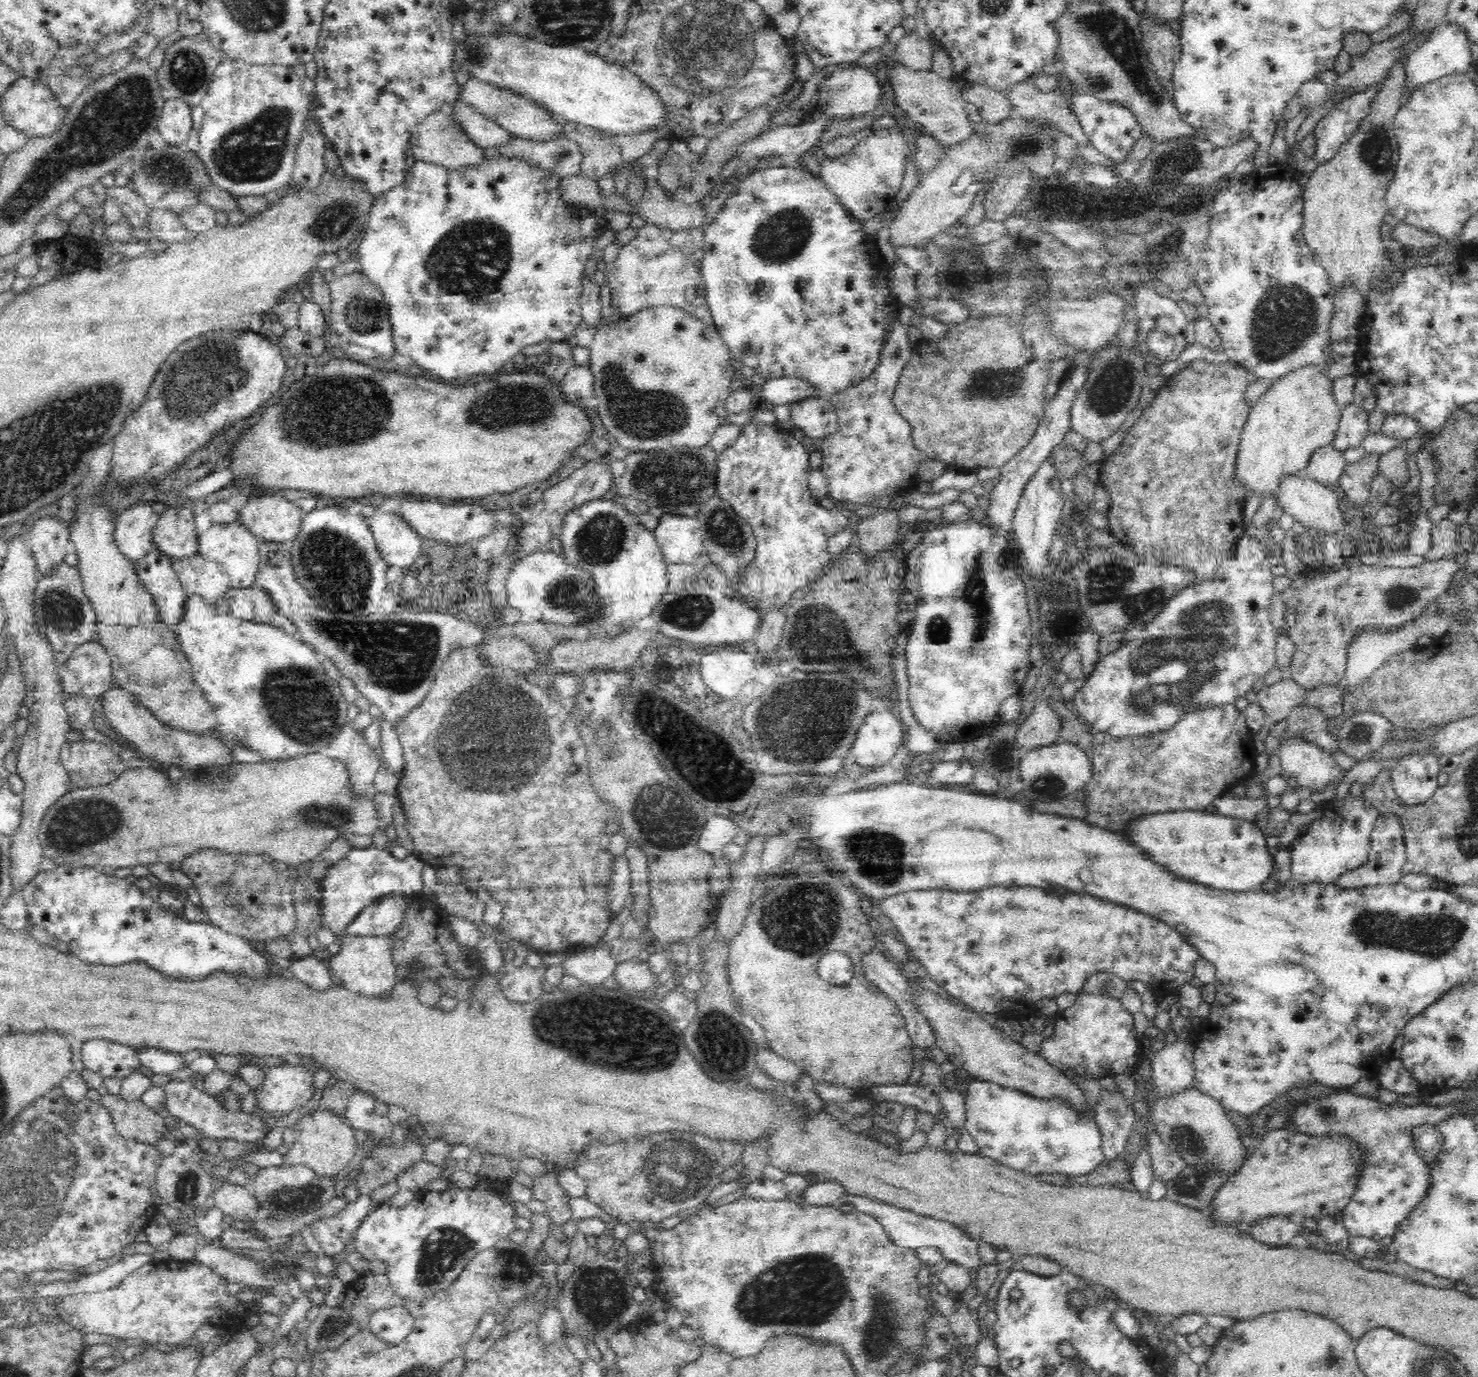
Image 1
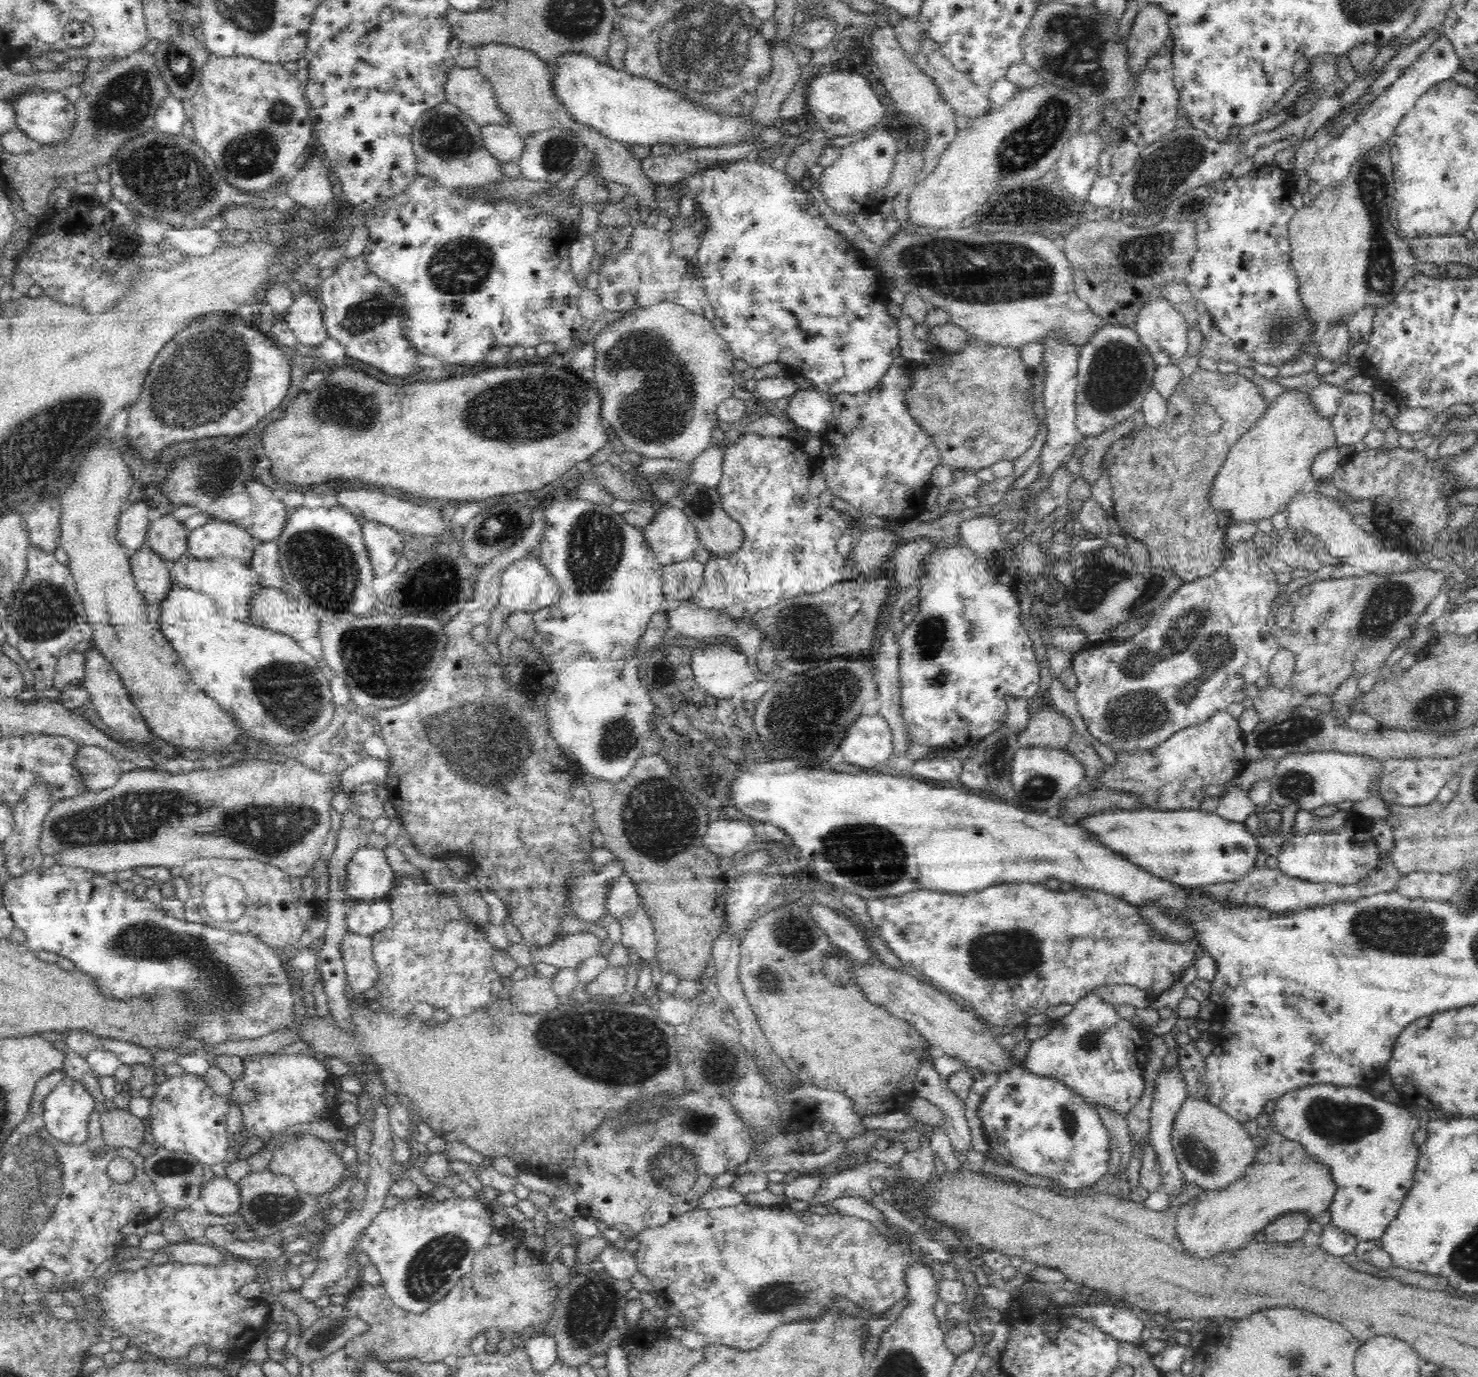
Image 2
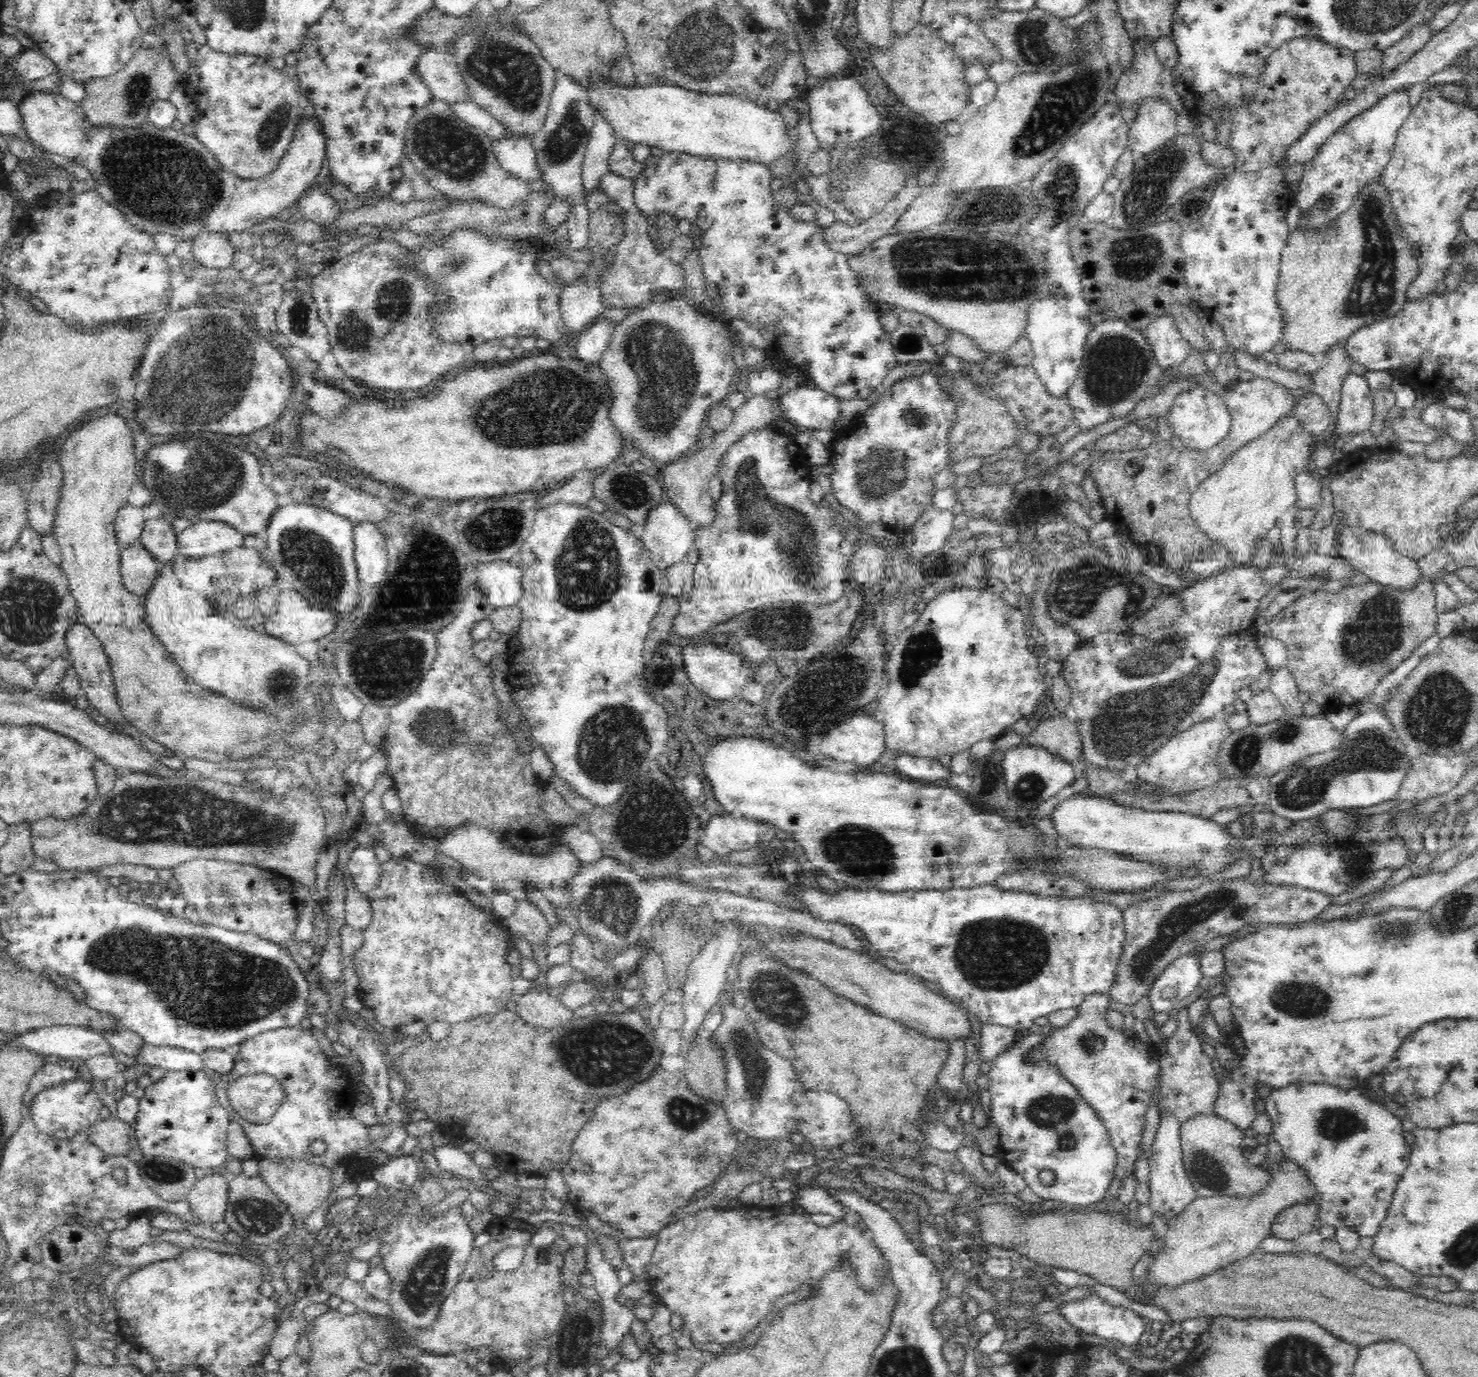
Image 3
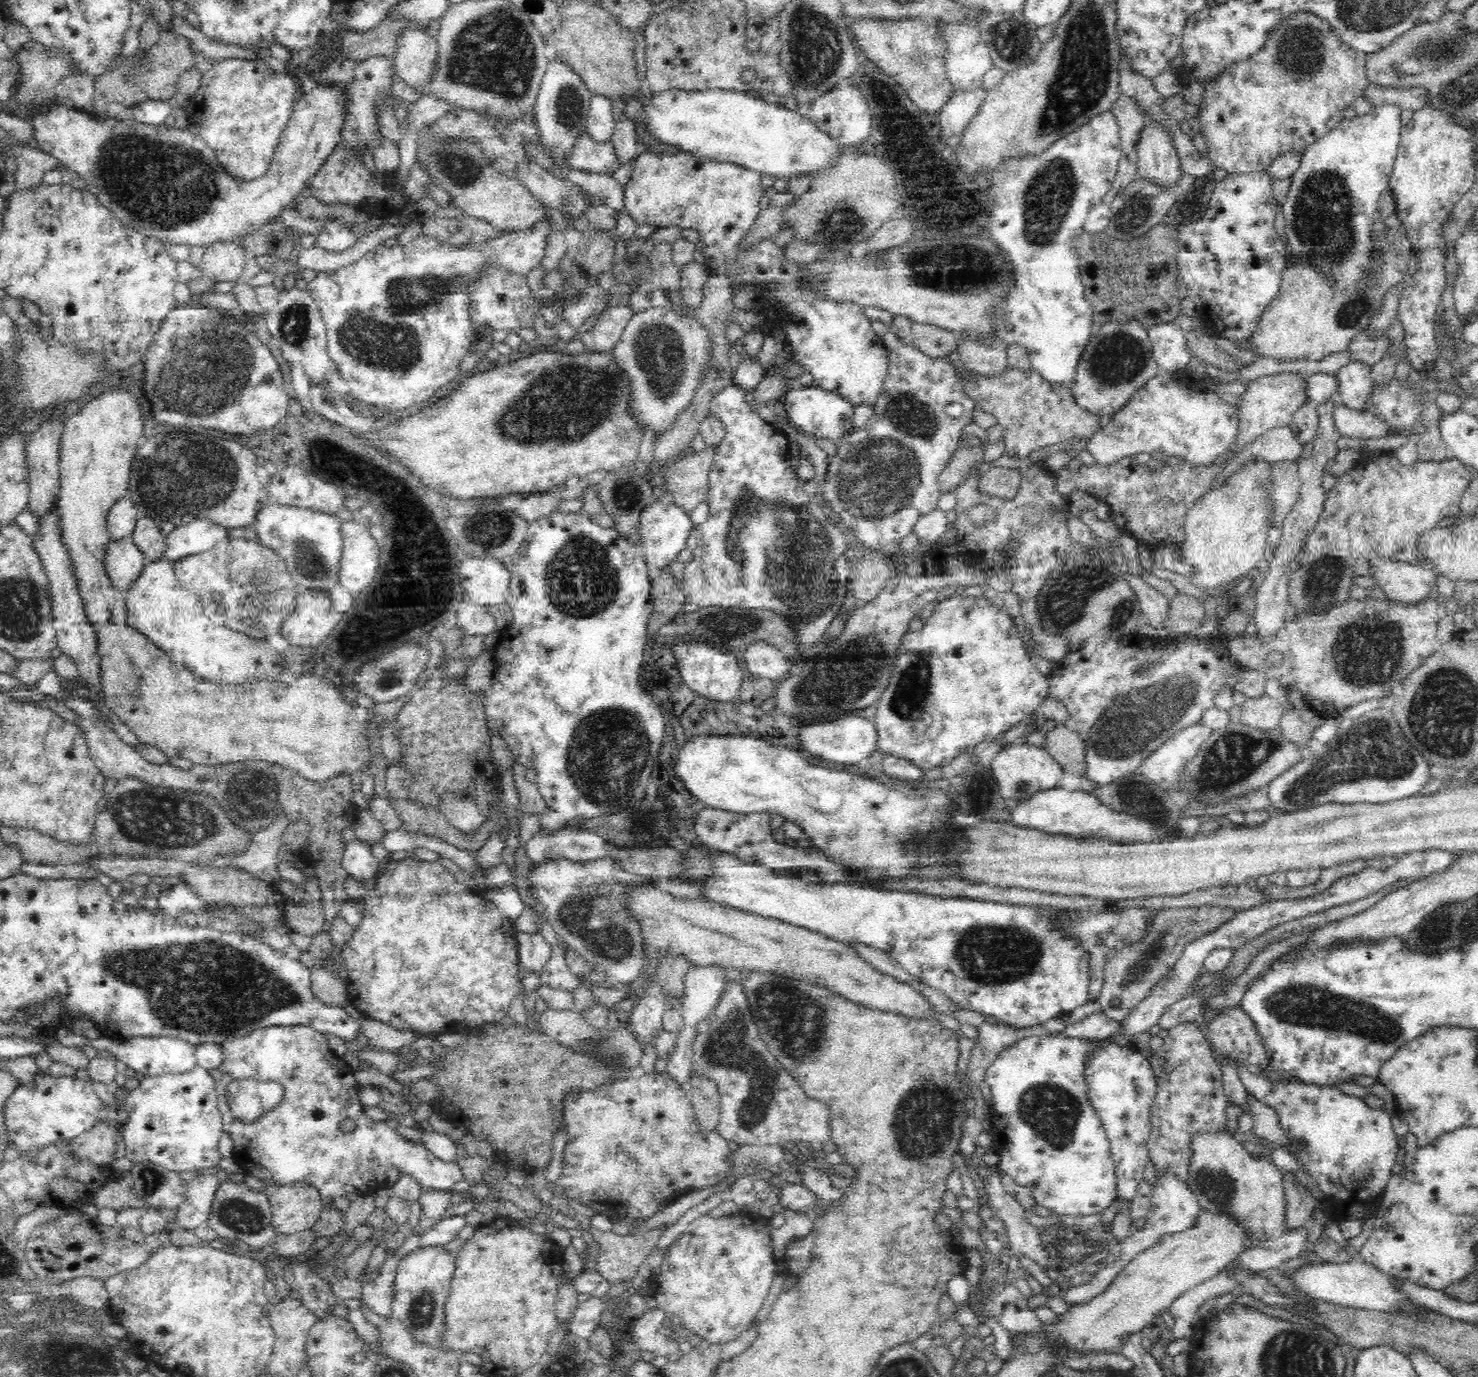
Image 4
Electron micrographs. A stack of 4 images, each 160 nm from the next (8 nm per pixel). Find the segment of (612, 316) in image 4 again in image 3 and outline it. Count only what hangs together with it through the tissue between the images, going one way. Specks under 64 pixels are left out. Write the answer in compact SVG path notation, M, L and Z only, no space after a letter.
M598 319L588 330L585 330L578 338L575 346L577 359L588 365L599 365L609 338L614 332L614 322Z

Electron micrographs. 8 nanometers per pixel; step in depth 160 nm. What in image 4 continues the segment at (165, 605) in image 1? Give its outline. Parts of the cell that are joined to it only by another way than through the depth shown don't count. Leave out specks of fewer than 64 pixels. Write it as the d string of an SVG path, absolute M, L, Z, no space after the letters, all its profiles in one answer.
M132 536L112 540L106 546L106 571L111 576L112 585L123 592L130 590L143 574L145 557Z

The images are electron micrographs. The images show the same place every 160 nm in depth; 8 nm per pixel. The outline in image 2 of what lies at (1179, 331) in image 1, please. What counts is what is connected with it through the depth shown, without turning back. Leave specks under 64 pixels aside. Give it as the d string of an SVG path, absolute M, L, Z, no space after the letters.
M1166 298L1148 300L1142 306L1134 330L1156 366L1179 364L1187 356L1189 325L1186 318Z

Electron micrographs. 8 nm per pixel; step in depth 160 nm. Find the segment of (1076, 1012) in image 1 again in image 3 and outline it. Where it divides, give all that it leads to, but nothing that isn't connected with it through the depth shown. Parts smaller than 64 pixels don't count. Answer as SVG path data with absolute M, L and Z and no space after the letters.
M1099 992L1088 995L1077 1006L1076 1018L1066 1026L1055 1028L1026 1054L1025 1059L1032 1064L1051 1064L1098 1113L1116 1149L1115 1175L1121 1180L1124 1173L1134 1171L1134 1164L1140 1156L1144 1116L1159 1085L1158 1064L1162 1054L1150 1048L1134 1048L1130 1036L1126 1036L1121 1028L1110 1025L1106 1014L1112 1006L1109 995Z

